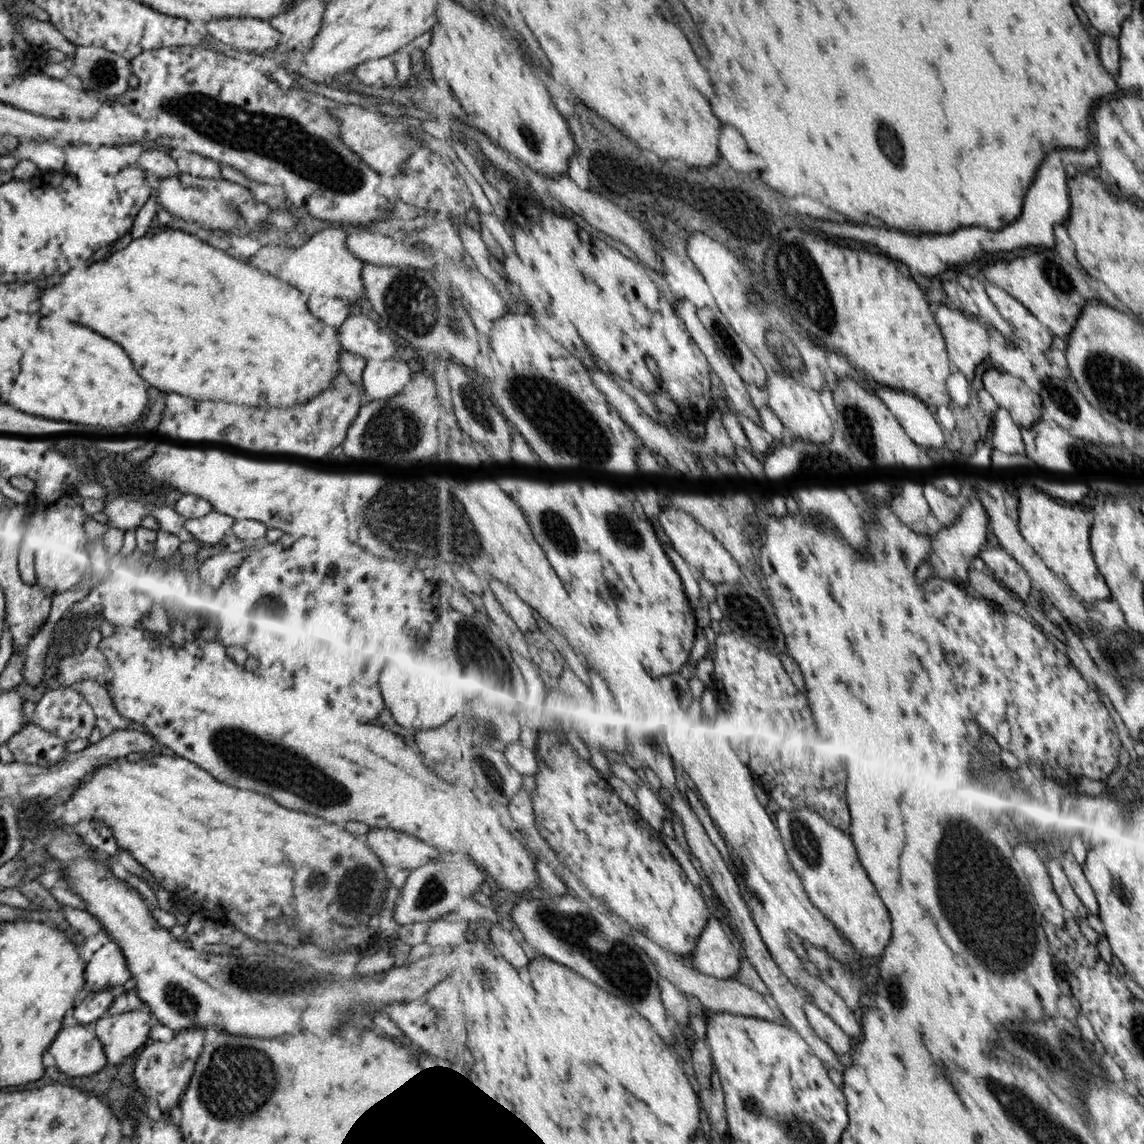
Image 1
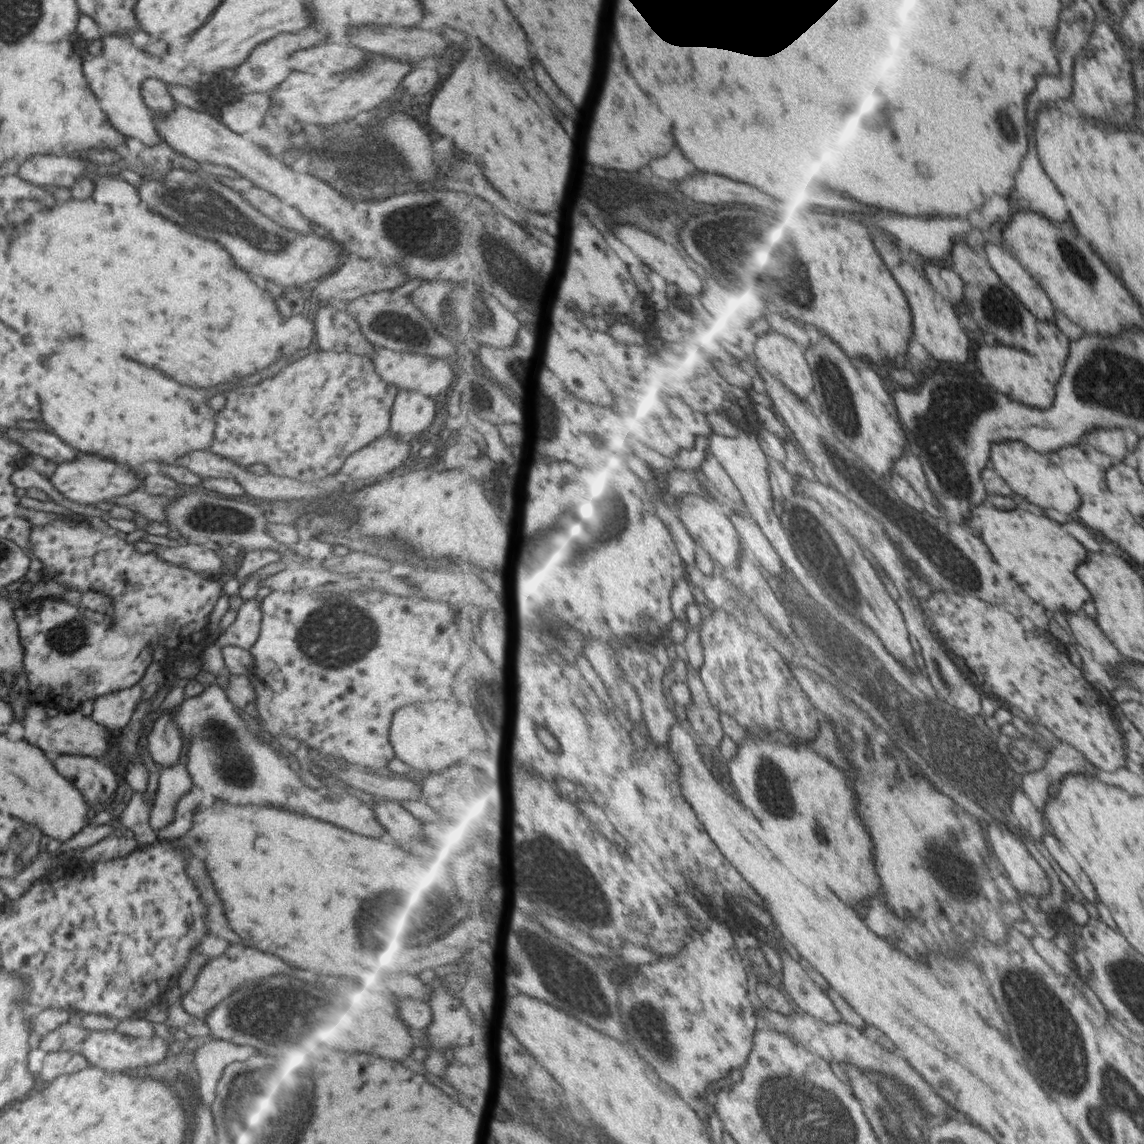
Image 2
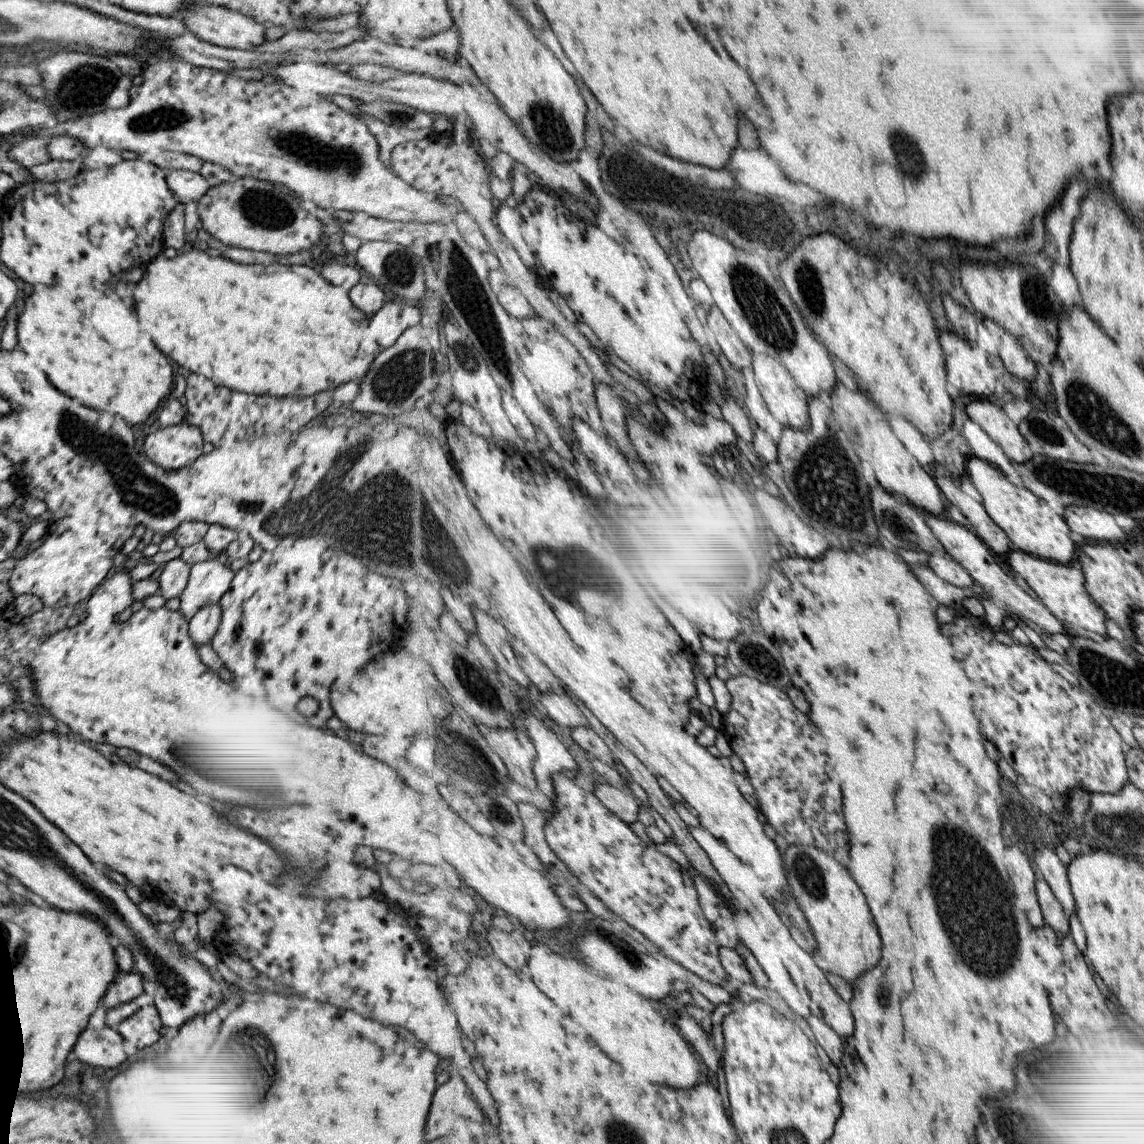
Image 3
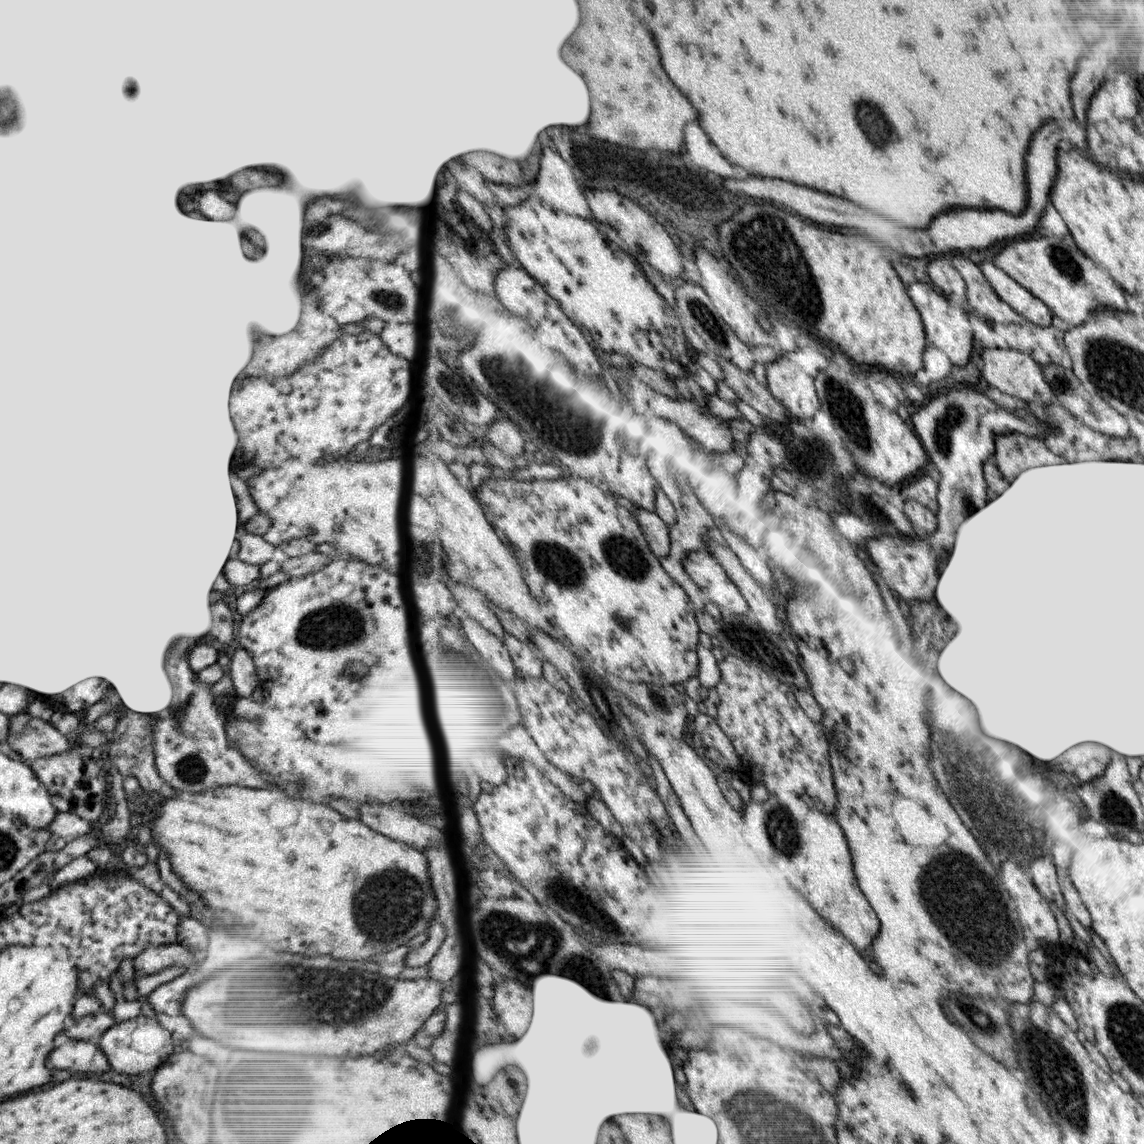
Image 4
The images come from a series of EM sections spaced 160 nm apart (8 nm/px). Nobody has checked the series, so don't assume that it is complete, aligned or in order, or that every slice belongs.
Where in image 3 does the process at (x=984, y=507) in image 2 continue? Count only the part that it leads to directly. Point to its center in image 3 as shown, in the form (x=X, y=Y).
(x=1060, y=586)

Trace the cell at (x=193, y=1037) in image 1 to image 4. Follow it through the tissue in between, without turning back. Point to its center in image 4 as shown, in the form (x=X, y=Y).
(x=184, y=1084)

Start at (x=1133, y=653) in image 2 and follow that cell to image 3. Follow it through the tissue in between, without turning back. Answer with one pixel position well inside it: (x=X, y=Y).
(x=1120, y=591)

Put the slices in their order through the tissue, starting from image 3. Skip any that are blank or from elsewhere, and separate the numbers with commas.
3, 1, 4, 2

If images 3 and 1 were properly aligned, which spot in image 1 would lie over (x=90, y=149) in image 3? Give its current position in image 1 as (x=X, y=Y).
(x=71, y=140)

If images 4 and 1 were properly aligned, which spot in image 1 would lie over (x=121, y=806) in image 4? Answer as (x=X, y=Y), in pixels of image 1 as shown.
(x=113, y=794)

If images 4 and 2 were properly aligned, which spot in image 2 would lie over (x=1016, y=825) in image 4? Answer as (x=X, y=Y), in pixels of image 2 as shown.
(x=1002, y=779)

